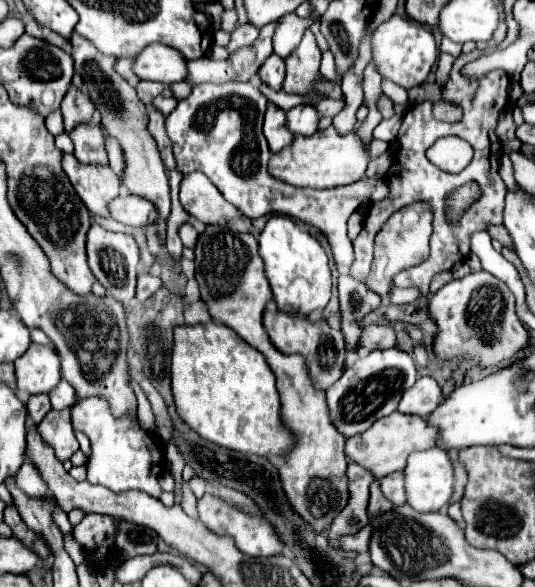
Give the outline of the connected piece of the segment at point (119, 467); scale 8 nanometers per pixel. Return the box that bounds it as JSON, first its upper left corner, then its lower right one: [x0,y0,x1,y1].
[71,398,165,498]

